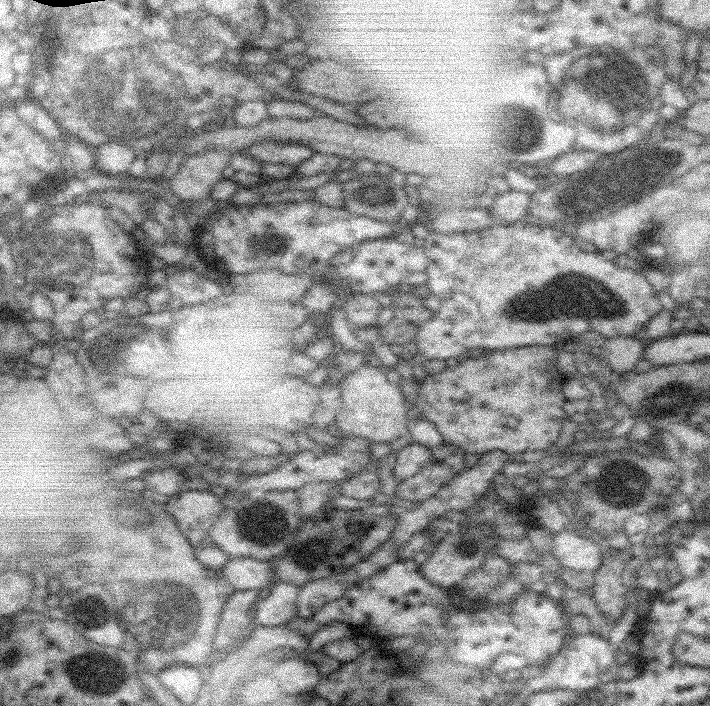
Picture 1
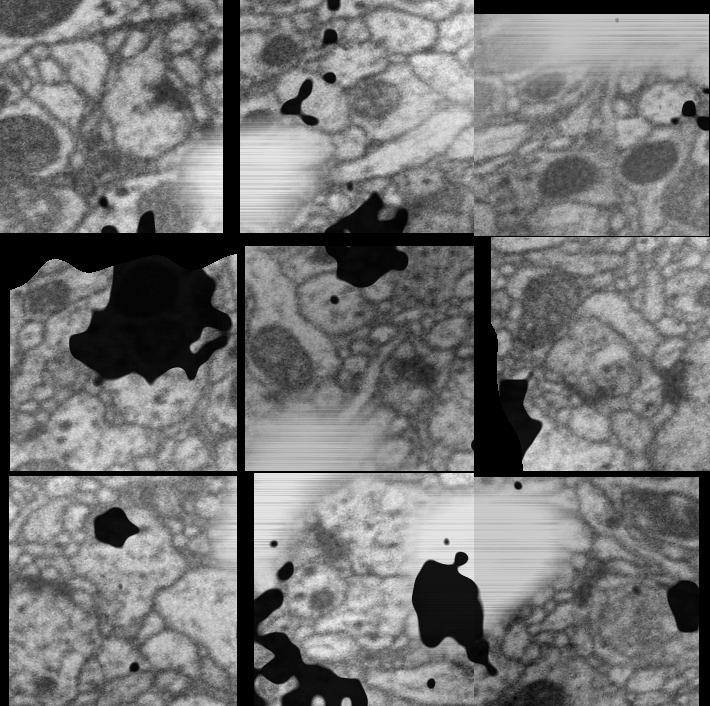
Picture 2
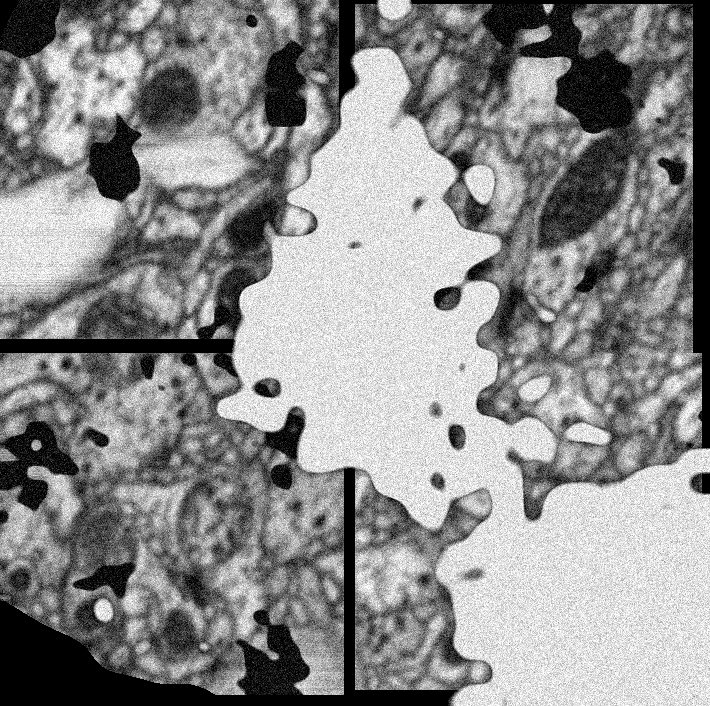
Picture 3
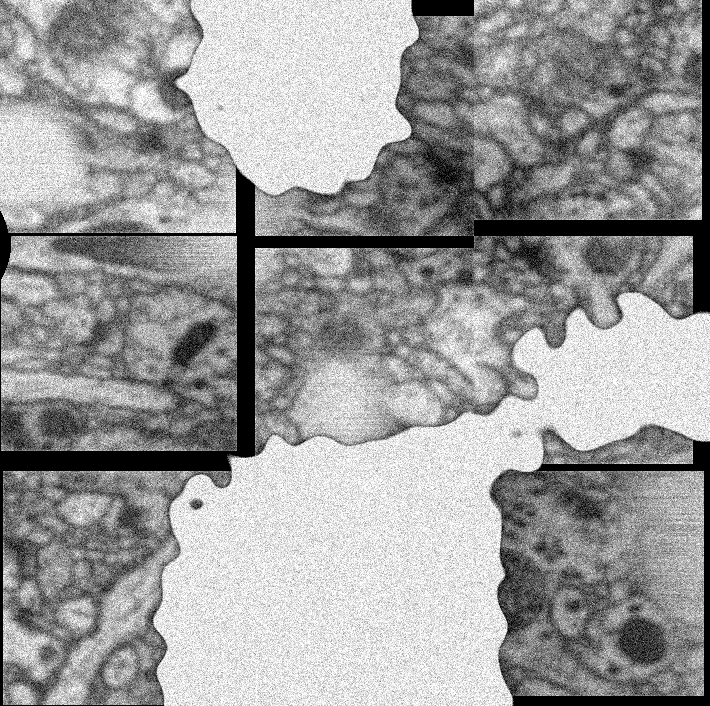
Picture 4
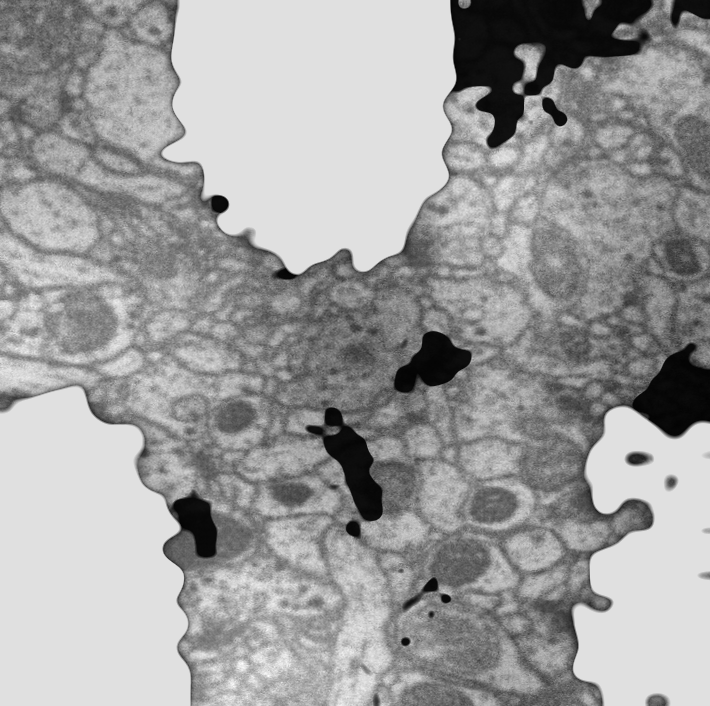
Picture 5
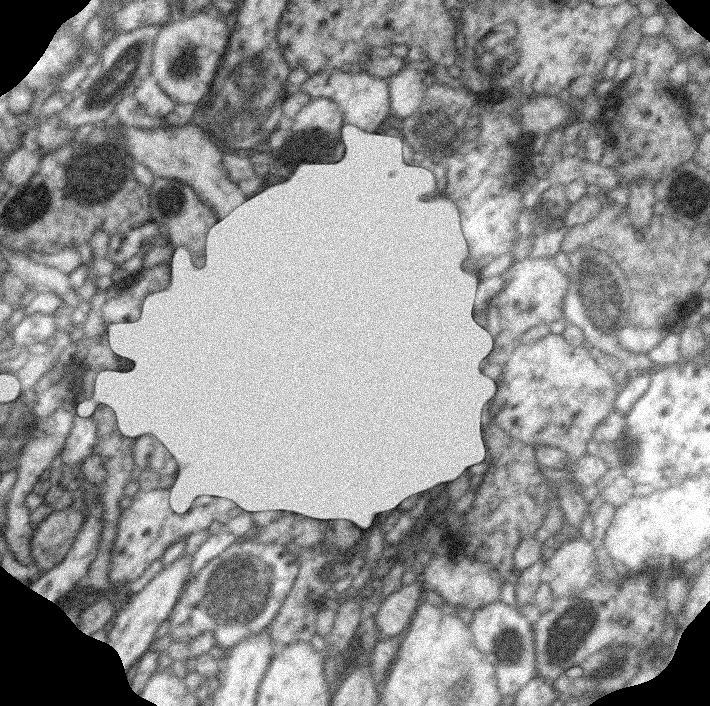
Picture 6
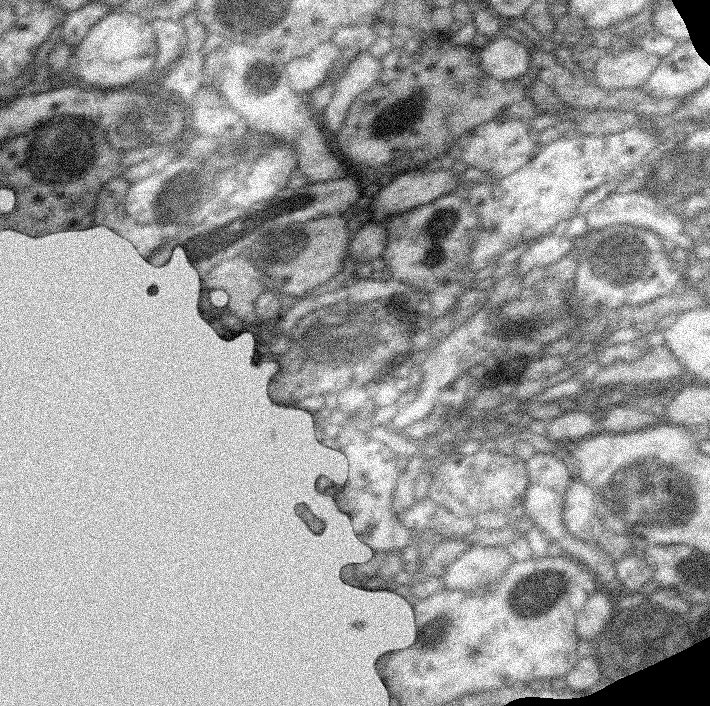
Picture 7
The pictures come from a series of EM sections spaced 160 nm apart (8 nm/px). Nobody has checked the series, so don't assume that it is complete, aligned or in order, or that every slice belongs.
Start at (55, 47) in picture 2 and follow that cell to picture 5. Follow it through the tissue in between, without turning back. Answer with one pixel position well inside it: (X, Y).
(359, 654)

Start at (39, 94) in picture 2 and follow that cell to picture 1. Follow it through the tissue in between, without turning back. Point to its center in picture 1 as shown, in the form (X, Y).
(297, 677)

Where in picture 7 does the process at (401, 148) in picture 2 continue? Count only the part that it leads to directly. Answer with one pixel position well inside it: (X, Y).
(406, 192)

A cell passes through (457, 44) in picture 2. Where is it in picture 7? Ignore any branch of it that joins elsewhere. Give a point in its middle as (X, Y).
(255, 82)

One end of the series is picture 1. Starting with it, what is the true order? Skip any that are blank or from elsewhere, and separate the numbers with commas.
1, 4, 3, 7, 6, 5, 2

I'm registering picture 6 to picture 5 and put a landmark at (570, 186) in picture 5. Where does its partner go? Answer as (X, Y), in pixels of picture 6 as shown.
(664, 316)

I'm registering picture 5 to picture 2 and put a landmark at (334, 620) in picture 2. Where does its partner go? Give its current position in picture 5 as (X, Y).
(228, 389)

